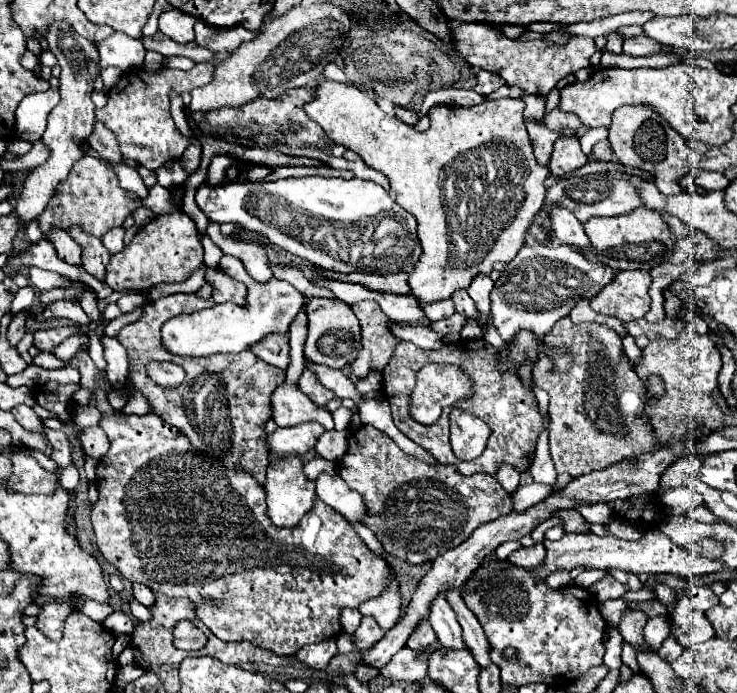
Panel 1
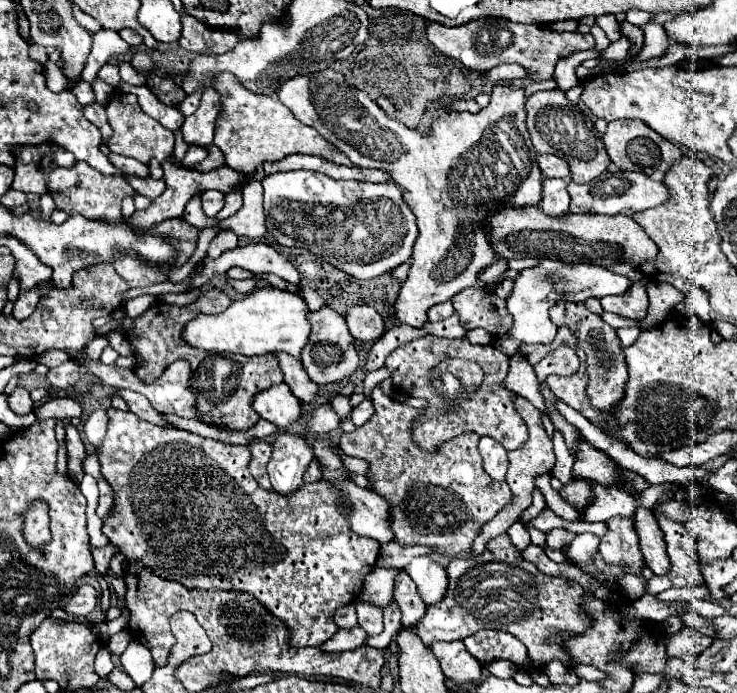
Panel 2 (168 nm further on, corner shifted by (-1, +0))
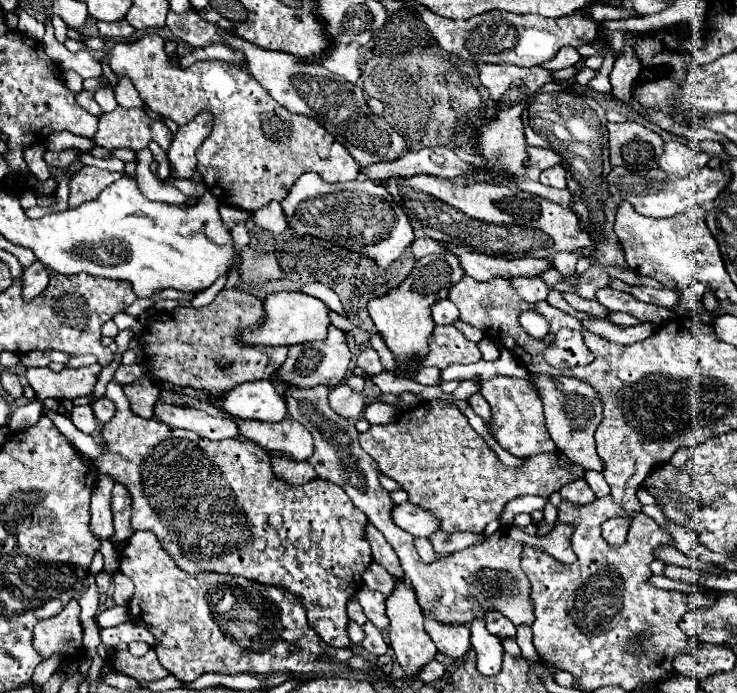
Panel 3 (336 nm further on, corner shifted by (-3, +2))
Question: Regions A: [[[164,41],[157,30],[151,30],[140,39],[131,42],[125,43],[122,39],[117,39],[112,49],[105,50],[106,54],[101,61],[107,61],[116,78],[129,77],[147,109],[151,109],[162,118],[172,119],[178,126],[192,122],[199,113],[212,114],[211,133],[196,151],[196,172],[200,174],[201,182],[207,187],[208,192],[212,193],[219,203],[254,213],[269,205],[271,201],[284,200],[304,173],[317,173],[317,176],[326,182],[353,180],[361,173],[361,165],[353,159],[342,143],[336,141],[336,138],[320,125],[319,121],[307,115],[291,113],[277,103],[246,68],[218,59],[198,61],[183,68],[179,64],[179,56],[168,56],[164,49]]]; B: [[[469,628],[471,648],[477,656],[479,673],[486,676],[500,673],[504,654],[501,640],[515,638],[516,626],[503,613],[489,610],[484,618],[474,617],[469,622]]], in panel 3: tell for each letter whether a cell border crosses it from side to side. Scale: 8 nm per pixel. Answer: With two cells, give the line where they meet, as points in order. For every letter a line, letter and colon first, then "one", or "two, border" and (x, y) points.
A: one
B: two, border (484, 618), (485, 627), (500, 640)

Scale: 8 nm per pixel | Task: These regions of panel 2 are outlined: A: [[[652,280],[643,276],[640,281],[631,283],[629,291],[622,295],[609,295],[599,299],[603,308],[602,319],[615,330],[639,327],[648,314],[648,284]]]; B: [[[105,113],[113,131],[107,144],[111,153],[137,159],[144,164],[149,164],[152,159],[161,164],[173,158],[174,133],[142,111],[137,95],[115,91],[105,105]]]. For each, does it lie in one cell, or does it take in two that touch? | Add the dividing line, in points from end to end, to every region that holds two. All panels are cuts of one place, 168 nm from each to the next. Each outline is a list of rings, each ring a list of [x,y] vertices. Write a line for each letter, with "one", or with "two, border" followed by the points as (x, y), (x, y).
A: two, border (603, 311), (606, 310), (633, 318), (638, 322)
B: one

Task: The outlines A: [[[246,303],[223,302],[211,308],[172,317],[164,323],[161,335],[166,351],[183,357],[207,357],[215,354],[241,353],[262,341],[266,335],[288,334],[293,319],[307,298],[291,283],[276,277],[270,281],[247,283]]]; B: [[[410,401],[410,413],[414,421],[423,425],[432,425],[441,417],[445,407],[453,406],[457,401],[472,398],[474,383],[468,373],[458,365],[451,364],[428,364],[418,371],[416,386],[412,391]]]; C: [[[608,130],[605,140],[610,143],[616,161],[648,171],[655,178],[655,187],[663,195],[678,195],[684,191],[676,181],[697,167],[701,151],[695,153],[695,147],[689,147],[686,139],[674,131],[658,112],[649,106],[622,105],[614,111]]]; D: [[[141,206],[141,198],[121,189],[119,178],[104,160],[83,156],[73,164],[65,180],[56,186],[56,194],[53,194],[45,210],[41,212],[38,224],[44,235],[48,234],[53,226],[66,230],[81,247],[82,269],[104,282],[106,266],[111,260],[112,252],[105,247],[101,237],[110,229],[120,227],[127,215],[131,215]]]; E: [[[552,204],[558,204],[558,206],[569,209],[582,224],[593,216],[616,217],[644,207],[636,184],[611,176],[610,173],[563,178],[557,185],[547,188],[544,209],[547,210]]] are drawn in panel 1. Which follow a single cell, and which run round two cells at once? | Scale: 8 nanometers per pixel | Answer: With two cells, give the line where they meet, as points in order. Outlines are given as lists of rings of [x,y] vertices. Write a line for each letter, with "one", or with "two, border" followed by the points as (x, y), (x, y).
A: one
B: one
C: one
D: two, border (66, 230), (72, 224), (80, 225), (86, 231), (100, 238)
E: one

